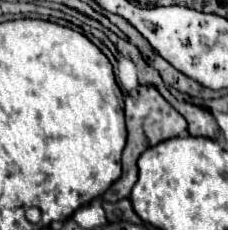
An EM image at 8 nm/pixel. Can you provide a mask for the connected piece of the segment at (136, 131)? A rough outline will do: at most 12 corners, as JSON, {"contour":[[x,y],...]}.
{"contour":[[152,86],[126,96],[122,176],[102,196],[128,198],[140,154],[184,136],[186,120]]}

